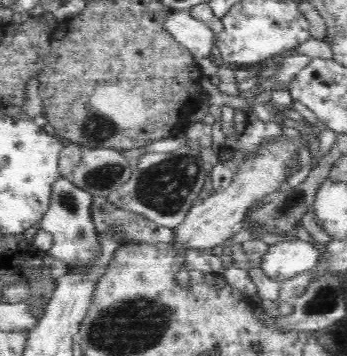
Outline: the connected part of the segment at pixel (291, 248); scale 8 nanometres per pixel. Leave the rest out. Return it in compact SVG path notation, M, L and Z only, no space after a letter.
M301 239L283 240L269 246L259 267L268 278L282 282L314 268L319 258L315 243Z

